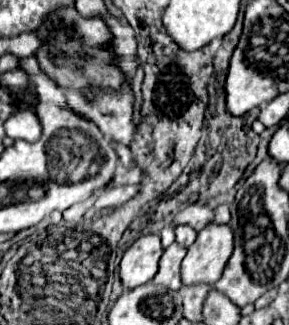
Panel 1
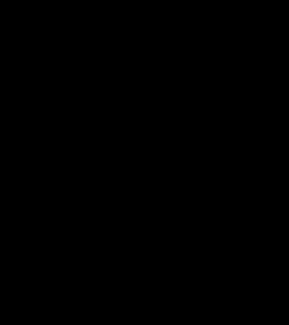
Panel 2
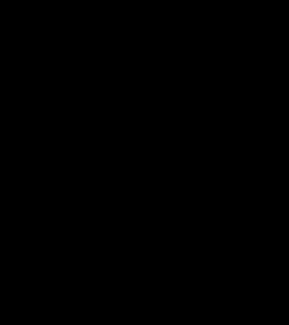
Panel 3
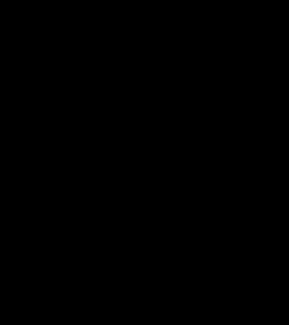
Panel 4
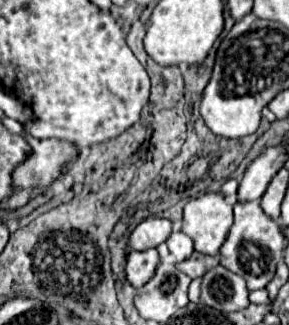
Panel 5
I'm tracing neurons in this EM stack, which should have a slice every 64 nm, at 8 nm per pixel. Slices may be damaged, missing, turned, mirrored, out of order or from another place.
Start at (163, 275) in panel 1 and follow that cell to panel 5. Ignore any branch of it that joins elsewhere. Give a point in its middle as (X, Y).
(197, 266)

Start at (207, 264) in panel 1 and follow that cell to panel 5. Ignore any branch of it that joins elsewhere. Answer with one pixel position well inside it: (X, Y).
(207, 220)

